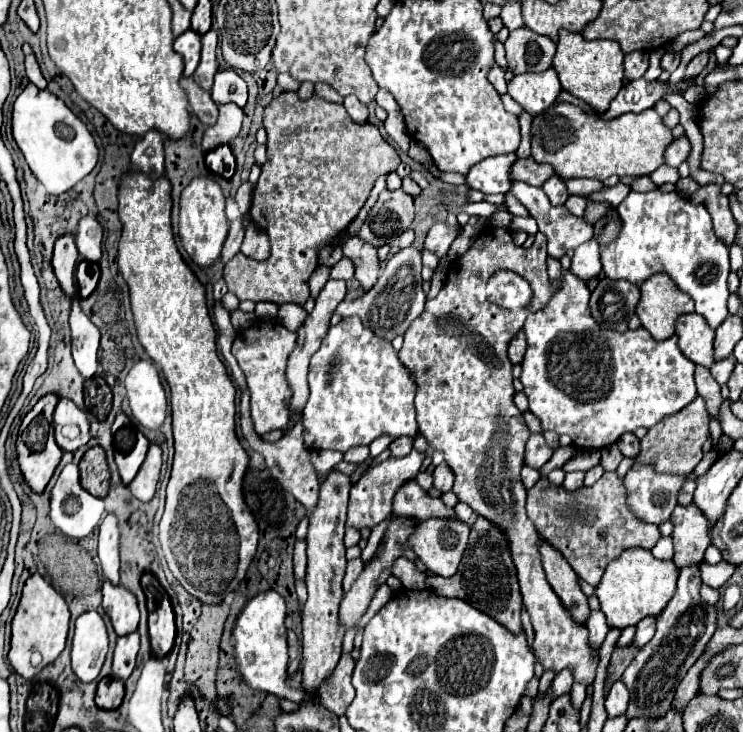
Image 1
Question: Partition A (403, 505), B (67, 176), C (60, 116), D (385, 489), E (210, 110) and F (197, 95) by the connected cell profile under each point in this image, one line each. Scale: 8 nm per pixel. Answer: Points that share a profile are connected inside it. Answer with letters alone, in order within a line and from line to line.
A
B C
D
E F

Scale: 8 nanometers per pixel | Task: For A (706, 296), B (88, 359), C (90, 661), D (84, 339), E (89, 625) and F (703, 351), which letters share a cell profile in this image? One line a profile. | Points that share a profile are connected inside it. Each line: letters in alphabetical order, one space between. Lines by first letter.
A
B D
C E
F

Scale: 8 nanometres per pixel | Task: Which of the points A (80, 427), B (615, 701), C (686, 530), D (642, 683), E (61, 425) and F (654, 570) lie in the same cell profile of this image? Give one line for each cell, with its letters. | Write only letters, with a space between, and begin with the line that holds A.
A E
B
C
D
F

